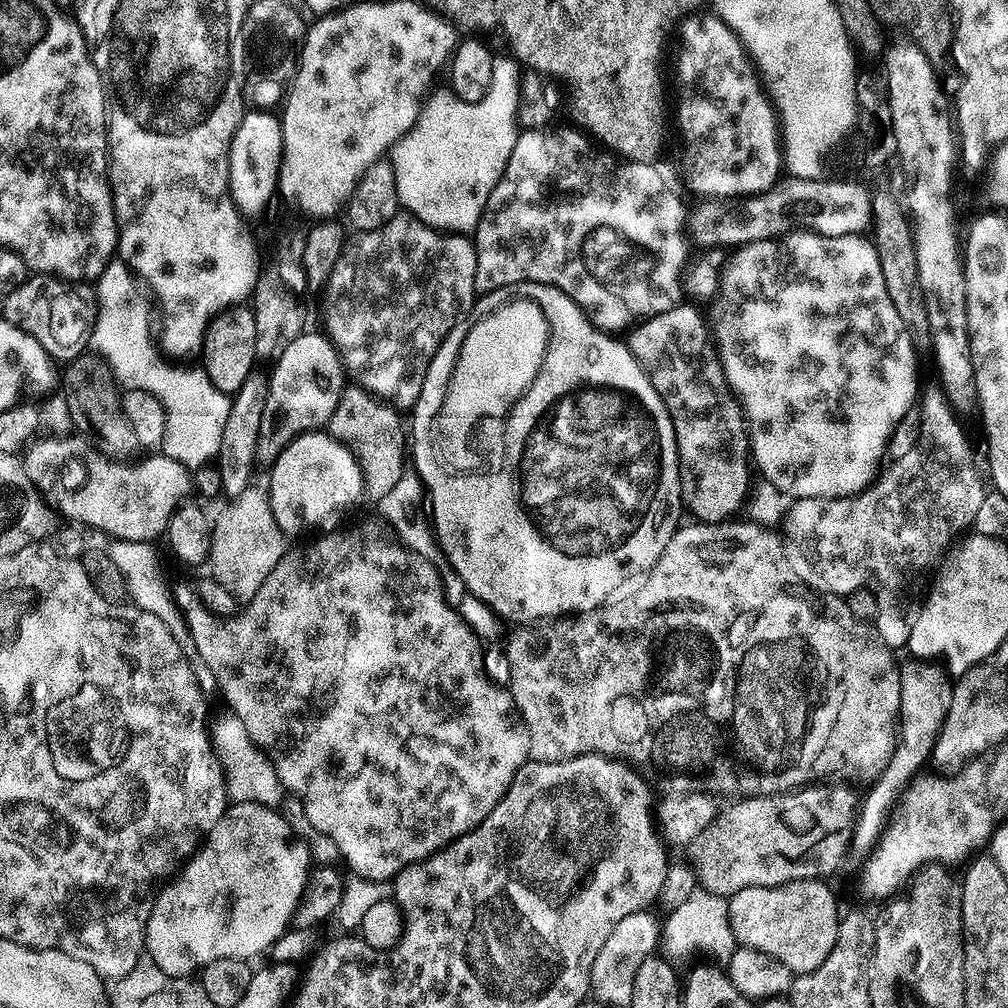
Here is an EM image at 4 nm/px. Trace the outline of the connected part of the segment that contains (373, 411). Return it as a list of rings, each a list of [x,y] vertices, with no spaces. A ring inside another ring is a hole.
[[[348,386],[345,387],[344,393],[338,398],[338,406],[334,406],[334,414],[327,422],[326,428],[330,435],[335,438],[335,440],[340,440],[354,454],[354,458],[358,462],[360,473],[364,479],[364,491],[369,497],[376,496],[375,498],[383,498],[386,494],[390,494],[390,490],[394,490],[394,486],[398,486],[398,478],[402,478],[402,474],[406,471],[406,424],[405,421],[404,424],[400,421],[399,415],[401,416],[401,413],[397,411],[393,405],[373,396],[372,393],[366,391],[366,389],[359,386]]]

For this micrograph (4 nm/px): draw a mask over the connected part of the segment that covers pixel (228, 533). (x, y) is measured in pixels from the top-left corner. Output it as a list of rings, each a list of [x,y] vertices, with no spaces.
[[[249,486],[244,493],[235,497],[234,503],[220,517],[215,518],[214,527],[211,529],[211,548],[208,552],[208,560],[212,564],[211,579],[216,580],[237,601],[251,601],[254,594],[262,586],[266,577],[278,566],[278,562],[284,557],[286,551],[286,537],[280,529],[280,524],[274,518],[272,505],[268,503],[268,494],[263,487]]]

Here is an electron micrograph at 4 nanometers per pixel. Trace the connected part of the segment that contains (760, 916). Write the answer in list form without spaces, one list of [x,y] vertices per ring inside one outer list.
[[[823,879],[791,880],[789,884],[780,884],[776,888],[747,888],[746,890],[738,890],[735,892],[728,900],[728,921],[730,922],[730,930],[734,934],[737,945],[742,948],[753,948],[762,954],[770,954],[770,958],[782,962],[782,966],[786,966],[793,974],[818,970],[818,966],[822,966],[822,962],[826,962],[826,954],[830,954],[830,950],[834,950],[834,942],[836,941],[840,917],[842,915],[841,909],[836,909],[835,894],[824,884],[827,883]]]

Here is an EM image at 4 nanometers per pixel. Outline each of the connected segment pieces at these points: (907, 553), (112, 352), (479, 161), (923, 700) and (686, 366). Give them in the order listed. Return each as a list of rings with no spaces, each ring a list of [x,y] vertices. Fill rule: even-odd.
[[[924,392],[919,411],[921,439],[932,446],[938,461],[909,454],[897,459],[885,476],[883,473],[864,491],[857,492],[854,496],[840,496],[836,500],[828,500],[824,496],[793,499],[782,521],[782,536],[787,547],[800,555],[791,557],[790,567],[793,573],[809,589],[812,587],[821,588],[824,592],[837,592],[843,598],[864,589],[870,590],[877,602],[874,631],[880,641],[893,650],[903,649],[907,645],[912,622],[920,613],[930,573],[939,565],[957,537],[971,529],[968,527],[975,522],[976,515],[981,515],[986,495],[981,469],[979,472],[976,468],[966,432],[947,395],[942,392],[939,396],[934,396]]]
[[[113,258],[106,270],[102,270],[94,287],[96,321],[92,327],[91,347],[95,355],[106,361],[121,389],[146,390],[146,394],[154,394],[154,398],[158,398],[164,407],[168,416],[168,433],[164,436],[163,455],[174,458],[189,470],[197,470],[207,460],[215,461],[219,457],[222,434],[230,418],[232,396],[218,390],[203,367],[183,368],[180,365],[183,363],[173,362],[160,351],[154,335],[154,312],[149,297],[142,291],[136,274],[123,260]]]
[[[497,59],[493,66],[492,86],[483,100],[468,104],[457,99],[451,90],[433,91],[420,109],[416,124],[400,140],[391,145],[390,163],[398,186],[401,205],[422,222],[441,232],[472,234],[484,212],[494,186],[506,170],[506,162],[514,150],[518,135],[518,113],[522,99],[522,68],[515,59]]]
[[[909,659],[909,664],[901,663],[900,670],[900,714],[898,717],[898,743],[896,751],[893,752],[890,762],[885,766],[879,776],[875,777],[872,789],[868,794],[863,795],[862,803],[858,808],[858,819],[854,825],[855,831],[869,832],[872,838],[879,837],[886,827],[886,821],[889,819],[890,813],[897,807],[898,801],[901,799],[905,788],[914,780],[917,774],[921,771],[927,758],[930,758],[936,750],[936,740],[940,737],[942,726],[946,722],[946,714],[948,707],[952,701],[952,690],[954,687],[953,681],[950,679],[949,673],[933,666],[928,662],[921,662],[919,659]]]
[[[687,302],[681,303],[679,306],[664,312],[661,316],[649,316],[637,323],[635,327],[627,333],[626,343],[628,349],[634,354],[634,358],[642,366],[642,370],[650,378],[650,382],[654,386],[654,390],[658,390],[658,394],[662,398],[662,402],[666,406],[666,410],[670,414],[670,418],[674,422],[674,438],[678,446],[678,458],[680,459],[680,494],[682,497],[683,507],[686,509],[693,521],[702,524],[722,524],[733,519],[732,516],[736,511],[741,511],[742,505],[745,503],[746,497],[750,492],[750,483],[748,484],[748,464],[750,468],[750,433],[749,425],[744,418],[744,409],[740,406],[740,401],[732,394],[732,389],[728,387],[728,379],[722,368],[720,355],[716,352],[714,337],[710,331],[709,321],[696,308],[691,308]]]

